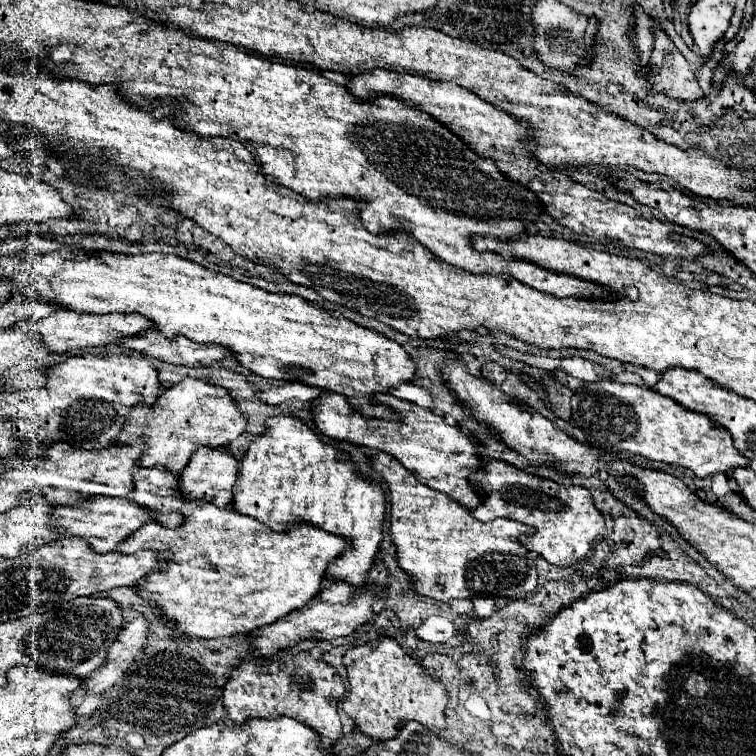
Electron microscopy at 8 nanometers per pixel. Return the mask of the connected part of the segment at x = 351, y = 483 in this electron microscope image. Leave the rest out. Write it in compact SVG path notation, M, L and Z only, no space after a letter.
M275 416L267 420L267 432L253 438L249 452L245 454L237 482L233 486L233 508L245 516L259 520L273 532L285 532L293 524L311 524L329 534L349 540L349 546L327 566L325 580L345 582L355 590L361 590L367 580L367 572L375 560L377 548L381 544L381 524L385 518L385 492L379 484L359 478L353 464L347 462L341 450L321 442L315 432L311 432L295 416Z

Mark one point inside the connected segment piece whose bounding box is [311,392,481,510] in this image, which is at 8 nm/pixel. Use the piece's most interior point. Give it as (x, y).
(441, 456)

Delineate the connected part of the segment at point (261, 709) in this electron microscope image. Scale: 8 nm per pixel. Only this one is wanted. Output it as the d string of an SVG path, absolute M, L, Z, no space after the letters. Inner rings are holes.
M297 652L297 654L285 654L275 662L259 662L259 664L243 664L235 668L231 674L229 682L225 684L223 690L223 704L225 704L225 714L227 718L235 724L241 726L249 718L279 718L279 716L289 716L309 728L313 728L321 736L321 748L329 750L335 740L341 736L341 722L339 722L339 700L345 696L345 684L335 672L333 666L315 660L309 656L309 652Z

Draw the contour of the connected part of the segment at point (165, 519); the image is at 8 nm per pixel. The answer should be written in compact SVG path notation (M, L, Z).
M174 511L168 514L160 514L153 518L155 522L163 524L168 528L179 527L183 523L183 516L181 514L175 514Z

